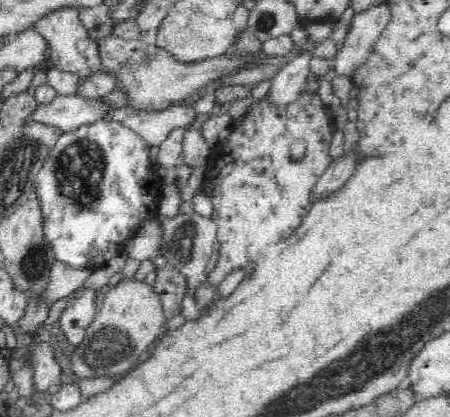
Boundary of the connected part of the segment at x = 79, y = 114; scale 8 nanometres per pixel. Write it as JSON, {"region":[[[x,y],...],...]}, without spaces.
{"region":[[[58,94],[48,104],[36,103],[29,112],[30,116],[24,118],[22,125],[30,127],[33,123],[38,123],[54,127],[64,133],[102,120],[106,111],[110,111],[110,107],[102,101],[102,98]]]}

